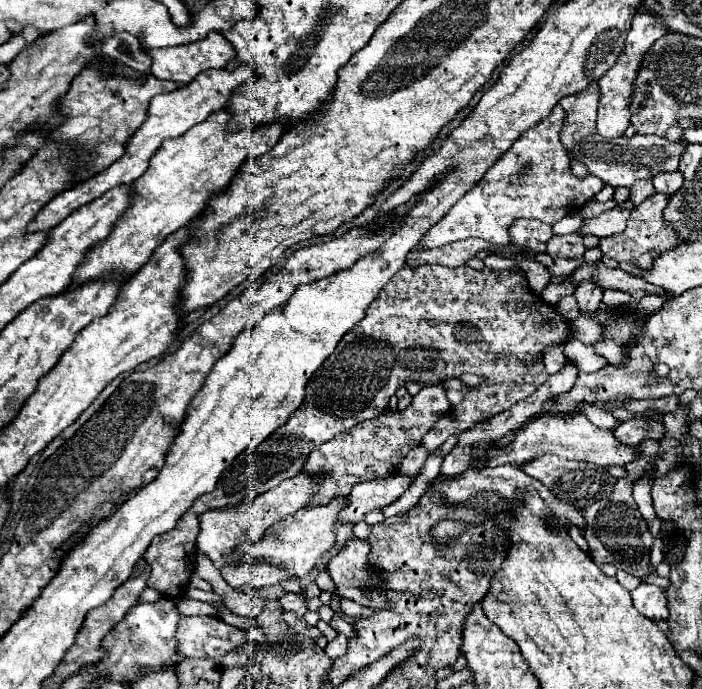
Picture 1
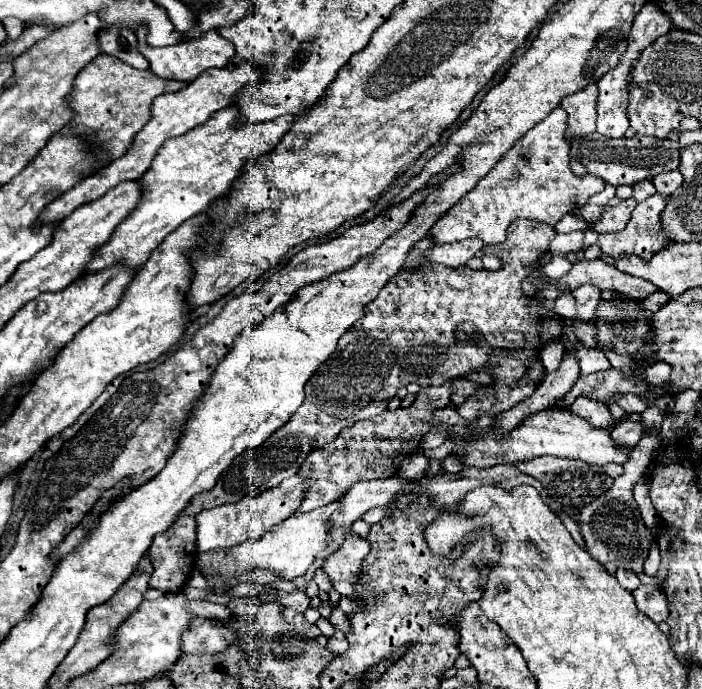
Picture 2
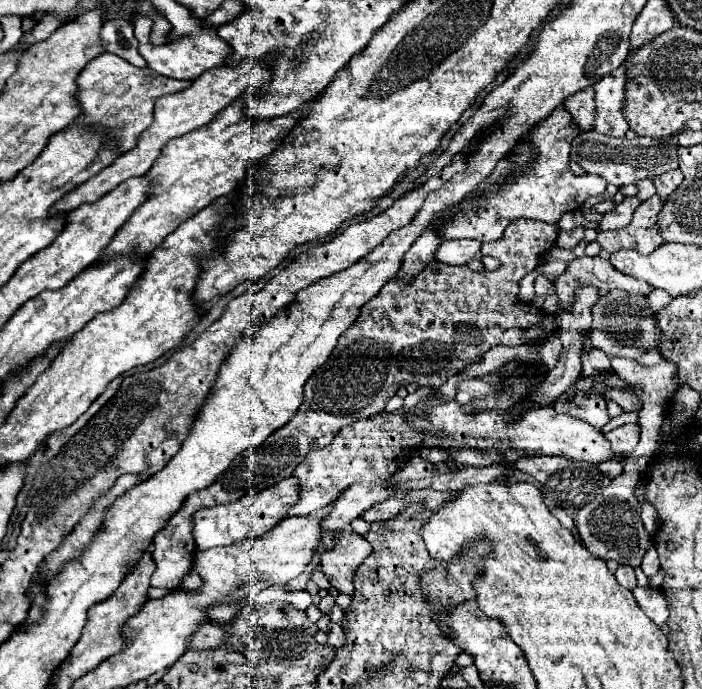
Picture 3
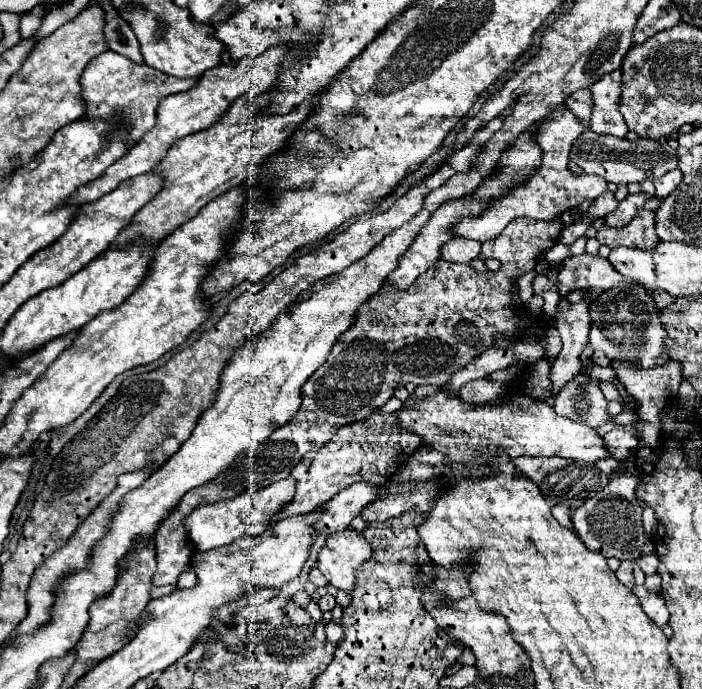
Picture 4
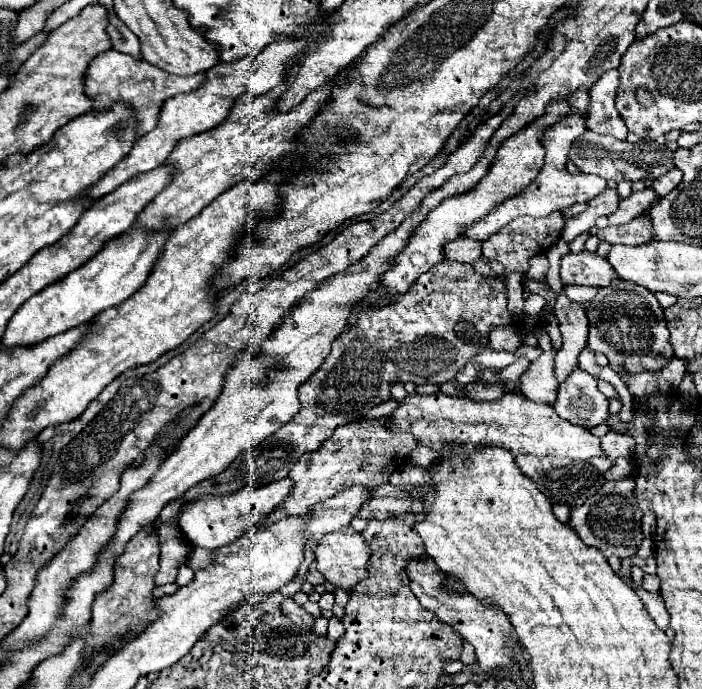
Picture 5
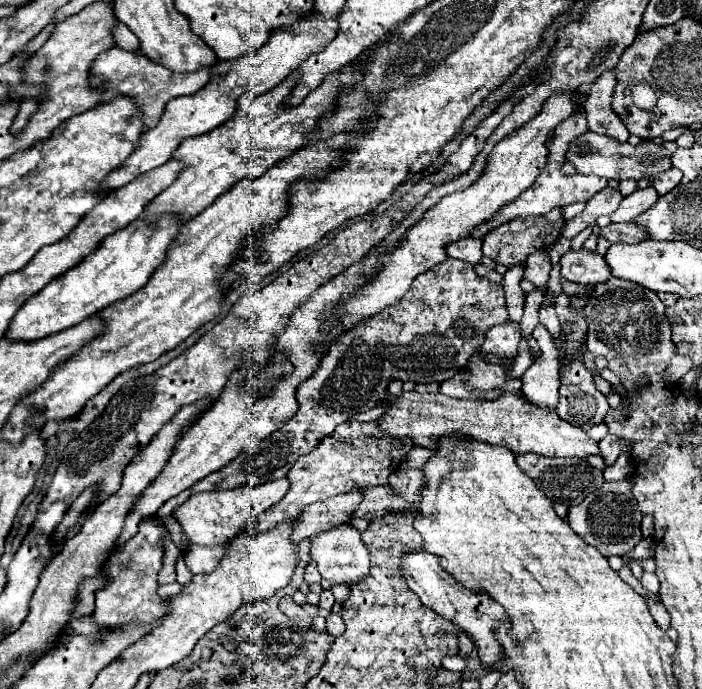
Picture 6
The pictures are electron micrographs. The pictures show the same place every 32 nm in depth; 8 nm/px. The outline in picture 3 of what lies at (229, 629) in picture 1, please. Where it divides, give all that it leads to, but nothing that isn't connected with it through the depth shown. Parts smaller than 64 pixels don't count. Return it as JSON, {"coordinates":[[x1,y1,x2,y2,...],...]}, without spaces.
{"coordinates":[[210,622,208,624,202,624,198,628,198,632,190,638,190,648,192,650,204,650,204,648,216,648,224,642,226,634,218,628,218,626,212,626]]}

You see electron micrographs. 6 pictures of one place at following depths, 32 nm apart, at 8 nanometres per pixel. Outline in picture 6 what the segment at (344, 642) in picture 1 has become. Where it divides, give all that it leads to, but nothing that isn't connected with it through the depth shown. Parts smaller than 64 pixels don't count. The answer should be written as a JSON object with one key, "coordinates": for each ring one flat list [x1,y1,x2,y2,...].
{"coordinates":[[330,612,330,616,326,618,326,630,328,630,332,636,340,636,340,634,344,632,342,616,336,614,336,612]]}

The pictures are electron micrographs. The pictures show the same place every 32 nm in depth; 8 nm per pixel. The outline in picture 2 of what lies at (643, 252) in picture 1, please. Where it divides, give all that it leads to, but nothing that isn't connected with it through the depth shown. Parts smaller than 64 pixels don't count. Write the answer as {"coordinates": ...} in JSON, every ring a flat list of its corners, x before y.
{"coordinates":[[654,194,648,200,640,202,632,212,632,220,622,232,598,236,602,252,610,254,612,258,620,254,638,254,640,258,648,260,654,252,662,250,668,244,660,226,660,212,664,210,664,206,666,198,662,198,660,194]]}

